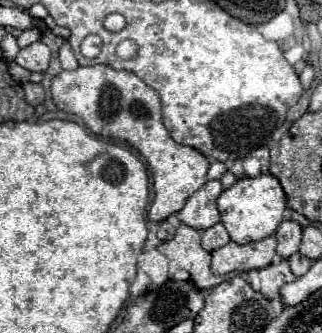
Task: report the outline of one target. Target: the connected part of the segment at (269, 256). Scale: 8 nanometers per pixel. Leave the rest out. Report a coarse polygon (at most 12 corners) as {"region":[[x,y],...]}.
{"region":[[276,238],[228,242],[212,252],[212,272],[228,274],[268,266]]}

